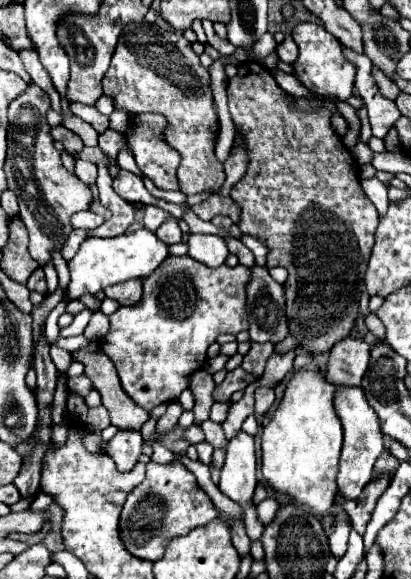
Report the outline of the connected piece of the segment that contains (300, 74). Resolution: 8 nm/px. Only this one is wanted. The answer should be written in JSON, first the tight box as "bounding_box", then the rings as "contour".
{"bounding_box":[292,22,356,100],"contour":[[[312,22],[298,24],[292,30],[292,38],[298,44],[298,58],[292,64],[292,68],[294,68],[294,76],[302,82],[302,86],[310,90],[310,94],[314,96],[324,96],[324,98],[330,96],[334,100],[348,100],[352,96],[356,68],[344,60],[340,42],[330,32],[326,32],[324,26],[312,24]]]}

